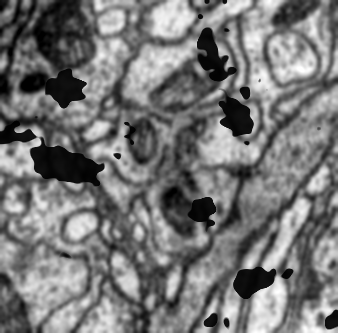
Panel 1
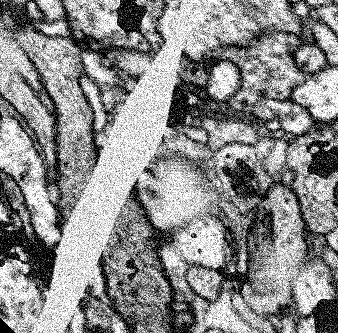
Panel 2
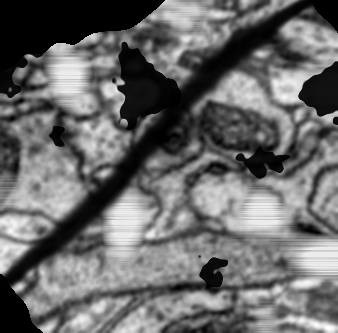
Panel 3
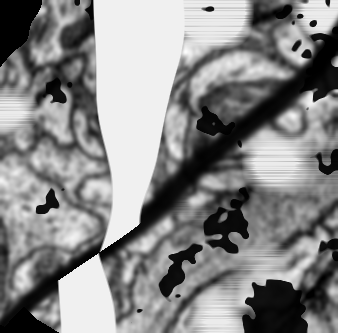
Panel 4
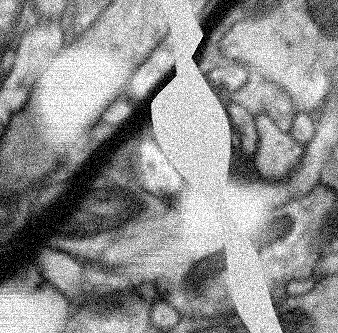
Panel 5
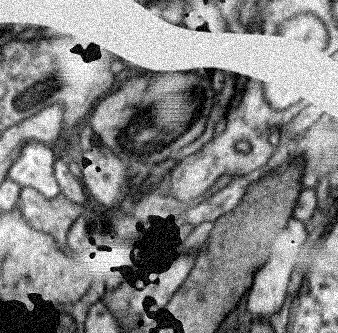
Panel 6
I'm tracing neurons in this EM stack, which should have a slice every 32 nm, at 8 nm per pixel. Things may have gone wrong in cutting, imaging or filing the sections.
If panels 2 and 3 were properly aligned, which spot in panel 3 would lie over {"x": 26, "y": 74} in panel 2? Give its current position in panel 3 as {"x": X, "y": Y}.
{"x": 69, "y": 312}

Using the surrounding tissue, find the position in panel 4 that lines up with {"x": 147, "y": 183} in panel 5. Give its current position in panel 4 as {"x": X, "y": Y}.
{"x": 187, "y": 120}

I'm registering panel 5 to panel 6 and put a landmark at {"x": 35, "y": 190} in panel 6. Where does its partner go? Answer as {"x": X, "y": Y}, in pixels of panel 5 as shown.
{"x": 277, "y": 125}

